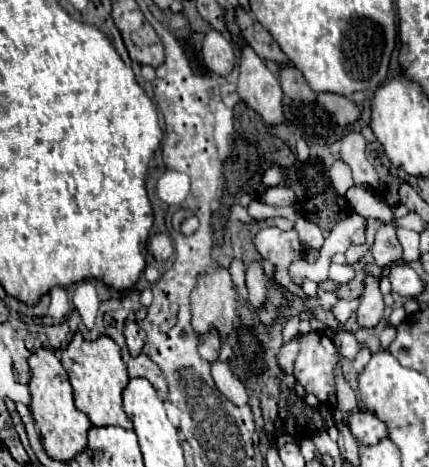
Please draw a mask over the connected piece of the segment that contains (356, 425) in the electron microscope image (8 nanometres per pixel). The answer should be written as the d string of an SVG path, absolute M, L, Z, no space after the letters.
M361 410L351 412L349 428L353 430L353 436L357 438L359 444L373 444L387 436L387 428L377 416Z

